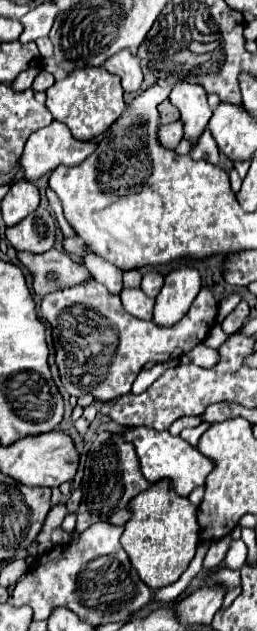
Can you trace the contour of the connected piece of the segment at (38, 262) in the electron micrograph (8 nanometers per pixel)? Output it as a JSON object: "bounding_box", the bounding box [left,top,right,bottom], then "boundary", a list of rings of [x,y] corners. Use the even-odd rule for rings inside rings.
{"bounding_box":[16,250,90,296],"boundary":[[[48,250],[42,254],[30,254],[30,252],[18,252],[16,256],[32,274],[34,278],[34,292],[44,296],[56,288],[66,288],[66,286],[74,286],[84,282],[90,272],[86,270],[84,264],[80,262],[72,262],[70,256],[62,250]],[[48,276],[54,276],[54,280],[50,282]]]}

